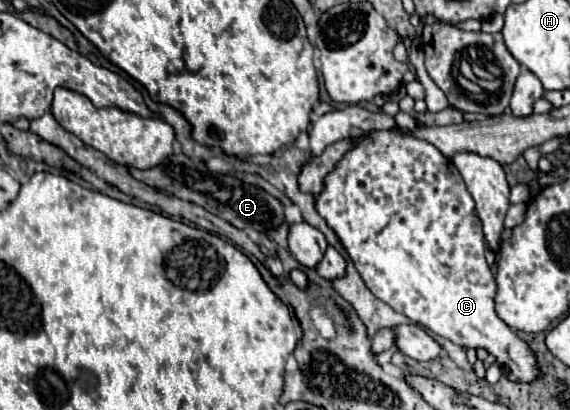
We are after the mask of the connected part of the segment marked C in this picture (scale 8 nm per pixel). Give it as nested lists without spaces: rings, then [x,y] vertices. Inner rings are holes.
[[[398,126],[390,128],[390,130],[372,130],[368,134],[364,134],[354,148],[350,148],[334,166],[332,172],[328,172],[324,176],[324,188],[322,192],[316,196],[314,202],[318,214],[326,220],[326,224],[334,230],[334,234],[340,238],[344,250],[348,252],[348,256],[352,258],[358,274],[362,276],[362,280],[366,282],[366,286],[370,288],[370,292],[374,296],[378,296],[380,300],[384,300],[386,304],[390,304],[396,312],[408,316],[414,324],[420,324],[428,330],[432,330],[438,336],[444,336],[448,340],[452,340],[458,346],[464,348],[486,348],[492,356],[496,356],[496,364],[508,374],[508,378],[512,382],[532,382],[540,376],[540,368],[536,362],[536,356],[530,352],[528,344],[524,340],[520,340],[494,312],[494,296],[496,296],[496,282],[494,276],[490,272],[490,266],[486,264],[484,252],[486,252],[486,242],[484,242],[484,234],[482,234],[482,222],[478,220],[478,216],[474,214],[474,200],[470,196],[470,192],[466,190],[466,184],[458,172],[458,168],[454,168],[454,162],[450,158],[446,158],[436,146],[432,146],[426,140],[420,140],[408,132],[402,132]]]

